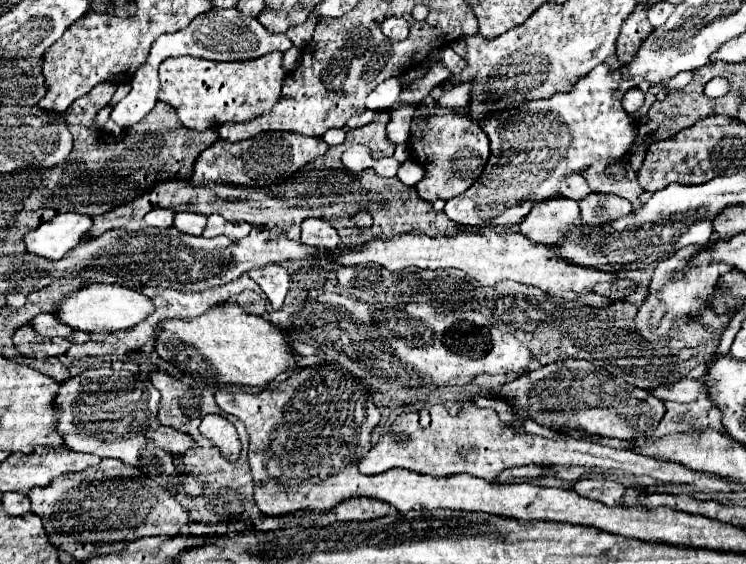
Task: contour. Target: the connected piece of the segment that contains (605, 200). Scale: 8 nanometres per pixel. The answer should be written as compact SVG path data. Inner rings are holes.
M590 194L580 204L582 224L604 224L612 218L626 216L632 212L632 204L628 200L622 200L620 196L602 196L602 194Z

